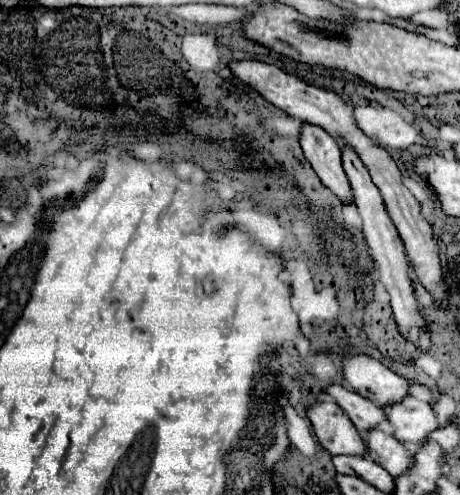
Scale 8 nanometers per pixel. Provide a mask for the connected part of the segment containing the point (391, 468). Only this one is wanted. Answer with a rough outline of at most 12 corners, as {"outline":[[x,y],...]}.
{"outline":[[374,429],[364,437],[368,455],[392,477],[414,465],[396,437]]}

